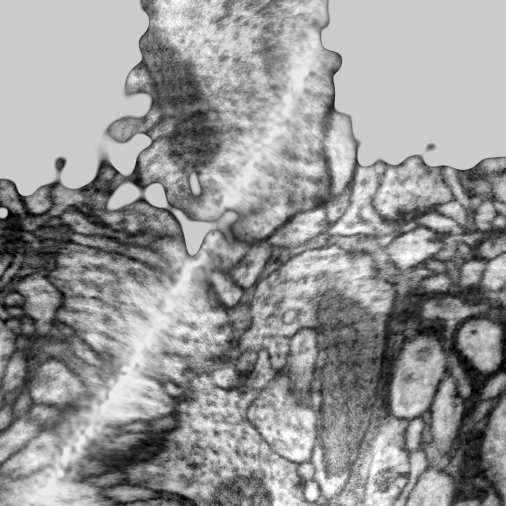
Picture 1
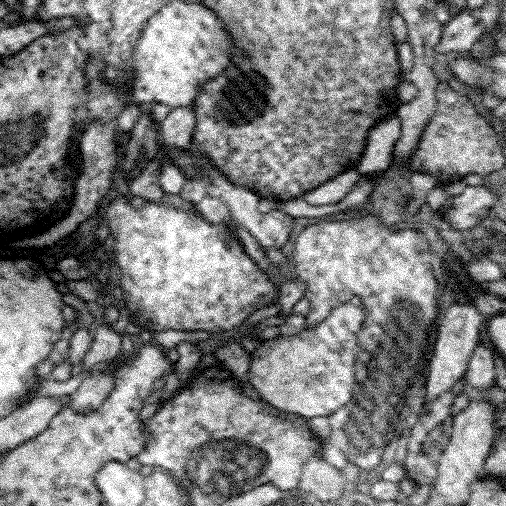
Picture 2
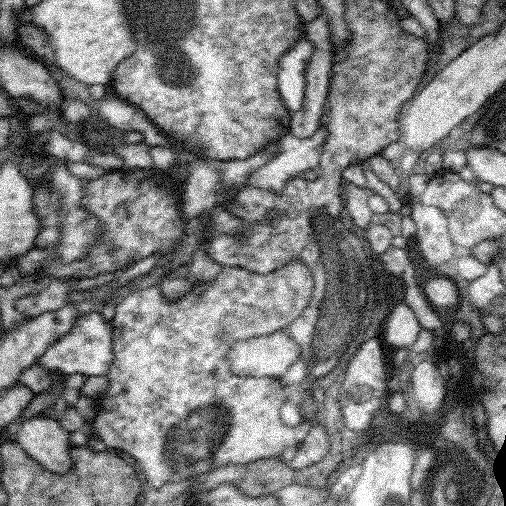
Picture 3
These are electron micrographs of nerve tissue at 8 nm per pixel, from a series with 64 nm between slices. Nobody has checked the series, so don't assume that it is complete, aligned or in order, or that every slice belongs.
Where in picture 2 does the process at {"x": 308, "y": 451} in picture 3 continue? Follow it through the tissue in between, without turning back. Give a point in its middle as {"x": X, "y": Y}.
{"x": 382, "y": 490}

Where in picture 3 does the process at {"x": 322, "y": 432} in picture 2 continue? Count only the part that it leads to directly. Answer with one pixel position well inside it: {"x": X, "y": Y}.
{"x": 298, "y": 373}

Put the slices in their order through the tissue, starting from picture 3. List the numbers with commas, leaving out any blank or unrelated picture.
3, 1, 2

